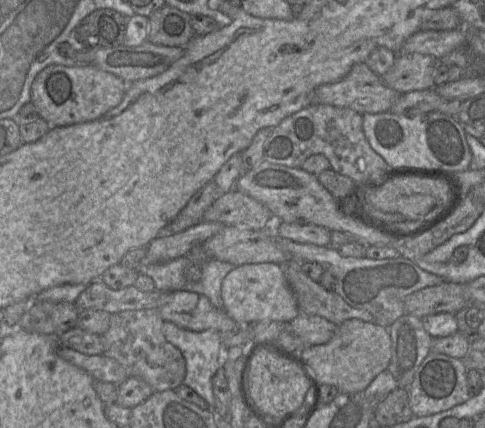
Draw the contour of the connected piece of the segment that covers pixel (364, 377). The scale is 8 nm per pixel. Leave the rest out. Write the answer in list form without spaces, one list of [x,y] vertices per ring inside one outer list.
[[[349,319],[337,327],[334,337],[328,343],[305,346],[298,354],[311,369],[320,388],[326,384],[336,387],[339,393],[354,394],[363,392],[378,374],[388,369],[391,359],[391,339],[388,328],[359,319]]]

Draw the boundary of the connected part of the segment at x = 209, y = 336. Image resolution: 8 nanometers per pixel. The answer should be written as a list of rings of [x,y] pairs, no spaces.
[[[164,321],[162,332],[166,340],[178,348],[186,362],[186,374],[183,384],[193,389],[213,409],[215,397],[212,388],[212,377],[222,367],[223,345],[222,336],[216,330],[194,332],[178,327],[172,322]]]

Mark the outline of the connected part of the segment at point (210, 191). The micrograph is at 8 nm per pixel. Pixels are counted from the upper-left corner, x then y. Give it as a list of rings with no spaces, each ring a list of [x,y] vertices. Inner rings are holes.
[[[214,180],[207,182],[191,197],[175,219],[168,224],[166,233],[179,233],[200,222],[204,212],[212,206],[220,194]]]

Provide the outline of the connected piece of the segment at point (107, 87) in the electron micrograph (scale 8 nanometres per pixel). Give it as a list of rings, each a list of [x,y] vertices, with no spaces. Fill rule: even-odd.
[[[51,65],[34,79],[31,102],[51,127],[69,126],[99,119],[121,103],[127,90],[128,82],[94,65]]]

